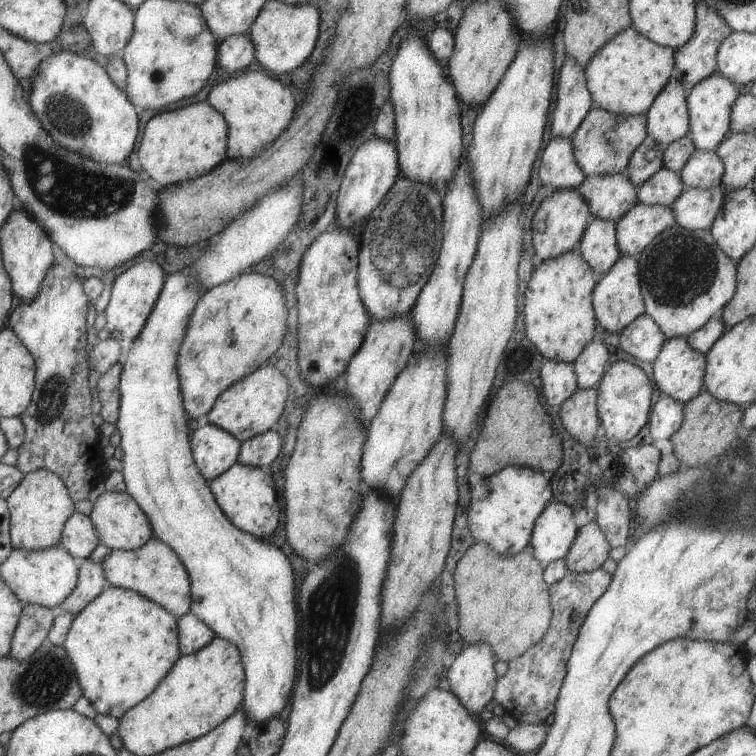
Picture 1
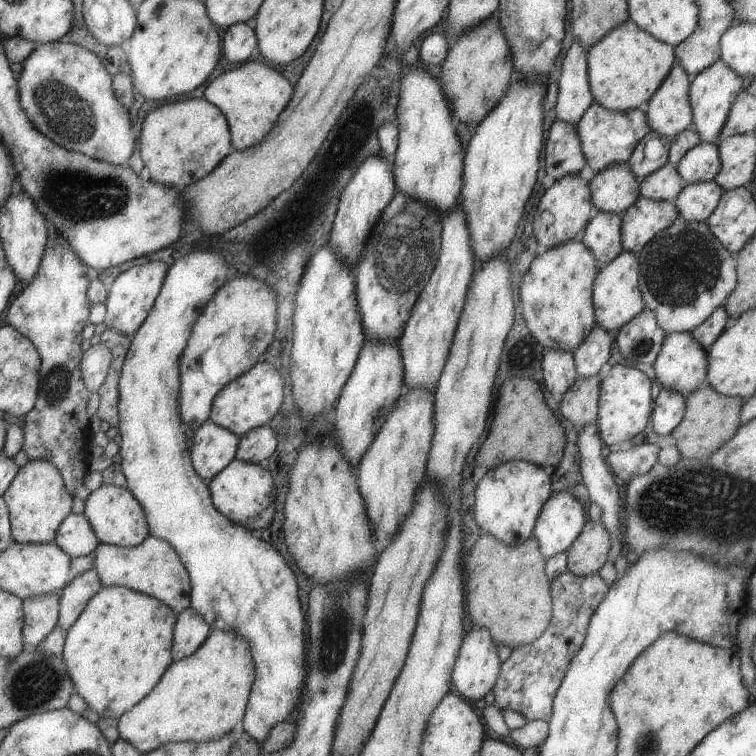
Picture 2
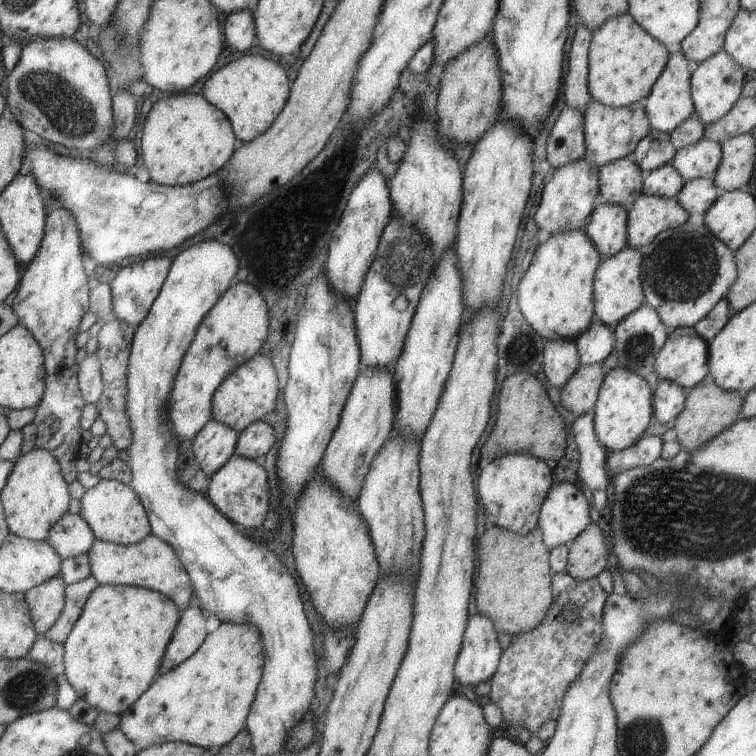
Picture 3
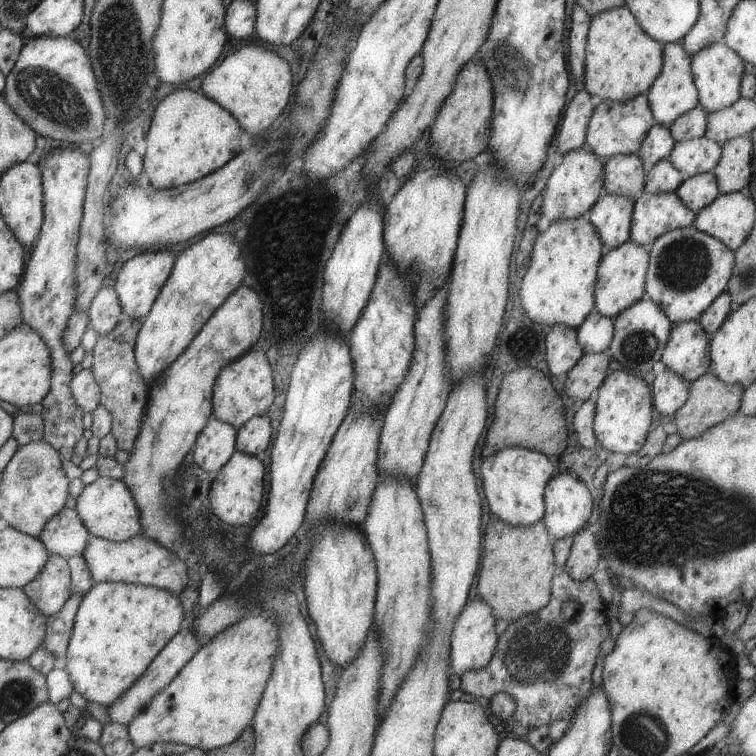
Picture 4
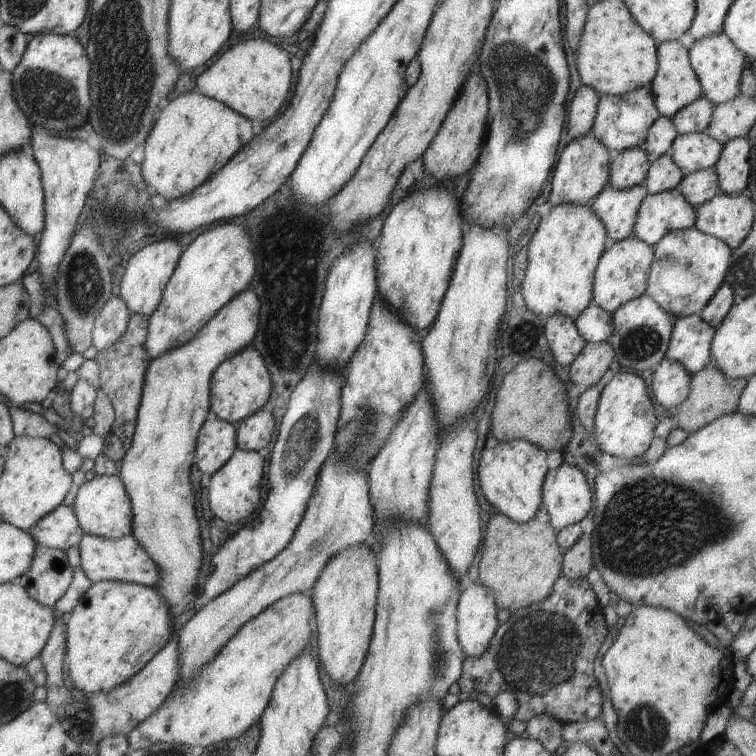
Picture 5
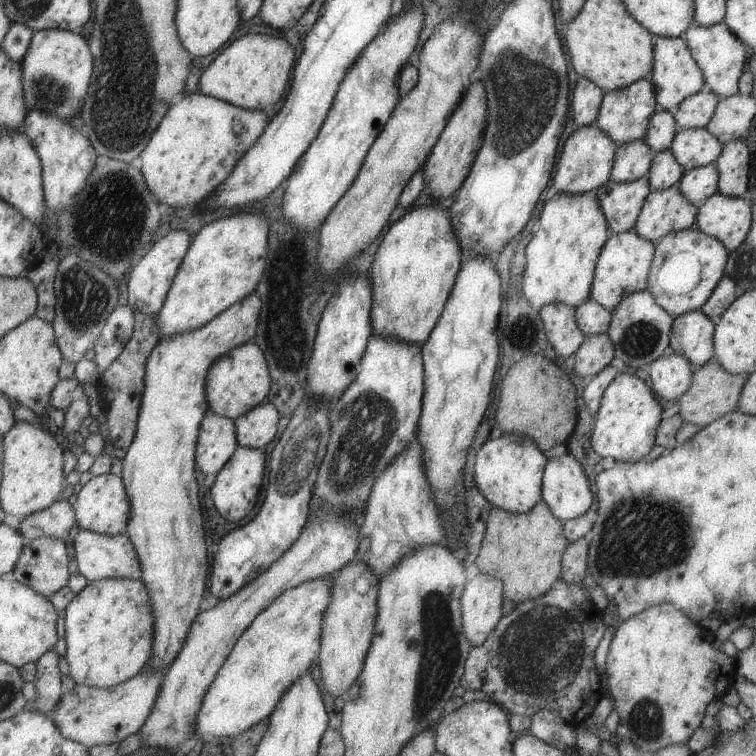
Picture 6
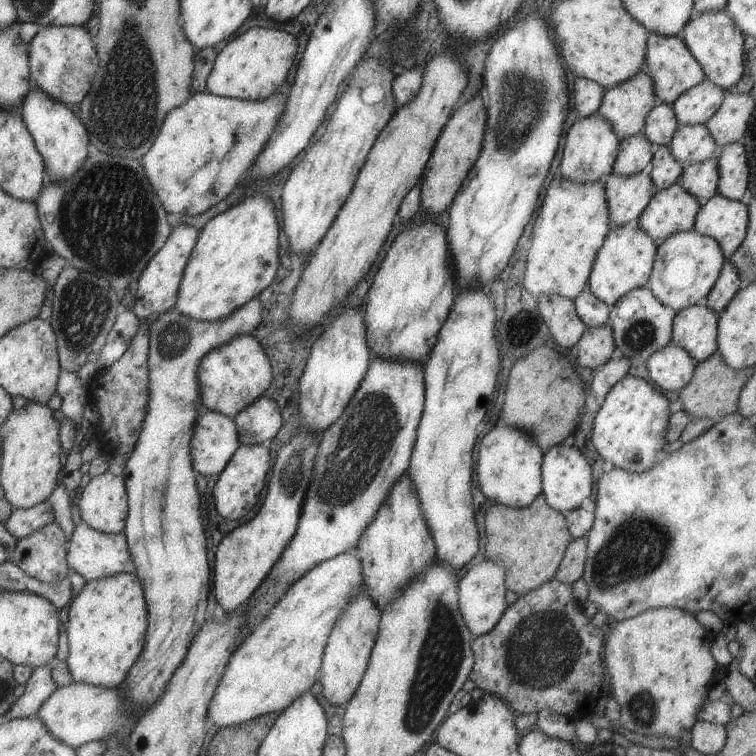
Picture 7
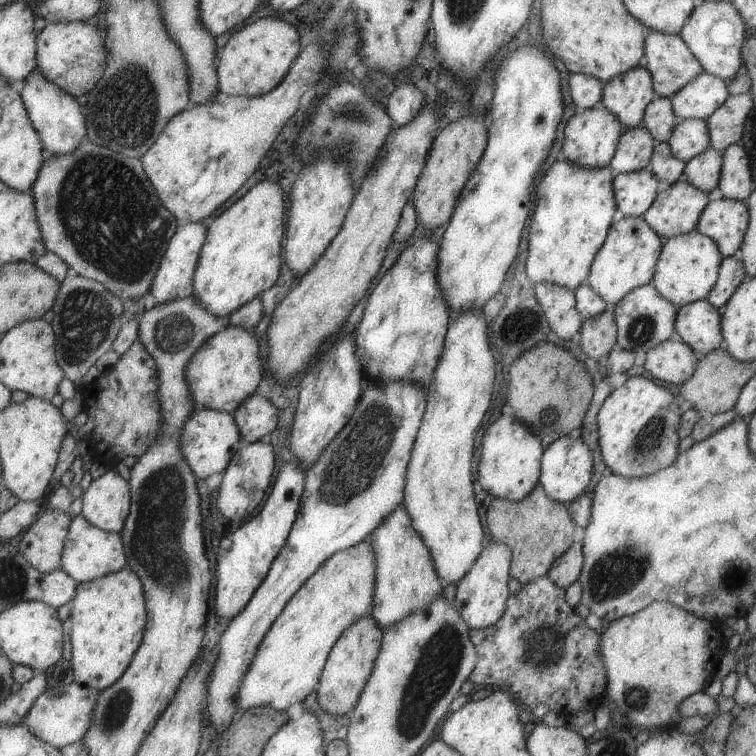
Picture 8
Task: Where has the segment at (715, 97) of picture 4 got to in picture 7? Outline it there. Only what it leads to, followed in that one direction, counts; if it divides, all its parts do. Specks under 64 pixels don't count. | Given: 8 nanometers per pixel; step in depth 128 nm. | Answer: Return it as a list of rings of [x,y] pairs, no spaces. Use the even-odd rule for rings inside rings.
[[[725,10],[693,14],[683,26],[681,40],[689,53],[701,66],[706,80],[727,92],[743,76],[743,44],[745,36],[733,24]]]

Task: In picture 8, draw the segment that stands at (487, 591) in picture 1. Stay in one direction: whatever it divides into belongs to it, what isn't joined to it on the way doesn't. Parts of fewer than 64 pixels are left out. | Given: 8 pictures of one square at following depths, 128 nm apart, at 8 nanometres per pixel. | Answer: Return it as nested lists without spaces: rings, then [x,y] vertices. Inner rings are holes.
[[[539,484],[523,500],[509,502],[493,498],[486,514],[487,528],[493,542],[505,544],[511,550],[509,578],[521,585],[547,575],[551,564],[573,543],[576,526],[565,505],[549,500]]]

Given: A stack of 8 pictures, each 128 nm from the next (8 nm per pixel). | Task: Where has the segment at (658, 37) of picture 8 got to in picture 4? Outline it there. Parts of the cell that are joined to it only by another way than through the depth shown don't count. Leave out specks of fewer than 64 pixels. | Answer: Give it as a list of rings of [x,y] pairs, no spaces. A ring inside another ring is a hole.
[[[672,42],[662,45],[661,70],[645,93],[654,121],[662,125],[669,124],[698,104],[698,90],[690,71],[690,54],[682,44]]]

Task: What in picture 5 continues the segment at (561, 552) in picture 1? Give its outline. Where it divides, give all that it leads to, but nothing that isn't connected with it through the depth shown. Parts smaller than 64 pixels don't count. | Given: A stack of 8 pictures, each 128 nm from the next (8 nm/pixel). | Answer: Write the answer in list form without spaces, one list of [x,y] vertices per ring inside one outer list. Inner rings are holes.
[[[565,461],[545,473],[541,494],[555,531],[578,523],[591,508],[591,488],[583,471]]]

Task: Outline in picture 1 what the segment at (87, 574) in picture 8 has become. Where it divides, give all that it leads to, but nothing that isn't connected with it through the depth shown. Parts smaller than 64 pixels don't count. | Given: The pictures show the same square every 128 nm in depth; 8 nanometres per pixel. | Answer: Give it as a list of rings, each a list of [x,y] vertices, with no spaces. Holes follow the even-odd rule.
[[[153,536],[142,547],[130,551],[110,549],[99,564],[110,586],[134,590],[176,619],[190,610],[190,580],[187,571],[175,552]]]

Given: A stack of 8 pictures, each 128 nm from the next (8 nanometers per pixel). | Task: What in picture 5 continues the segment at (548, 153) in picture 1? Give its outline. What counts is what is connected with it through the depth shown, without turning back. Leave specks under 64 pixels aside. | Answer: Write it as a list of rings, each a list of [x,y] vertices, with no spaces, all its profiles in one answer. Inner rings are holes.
[[[581,85],[574,92],[569,102],[567,134],[563,134],[563,140],[577,139],[592,130],[598,96],[598,92],[587,85]]]

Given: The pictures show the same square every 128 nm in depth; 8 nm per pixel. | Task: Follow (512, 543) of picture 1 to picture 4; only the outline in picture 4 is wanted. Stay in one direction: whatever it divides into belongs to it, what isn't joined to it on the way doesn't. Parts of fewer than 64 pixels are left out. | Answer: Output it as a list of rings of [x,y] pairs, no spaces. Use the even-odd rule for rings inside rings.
[[[507,447],[483,458],[479,472],[491,517],[514,527],[528,527],[544,515],[545,485],[557,470],[542,452],[525,447]]]

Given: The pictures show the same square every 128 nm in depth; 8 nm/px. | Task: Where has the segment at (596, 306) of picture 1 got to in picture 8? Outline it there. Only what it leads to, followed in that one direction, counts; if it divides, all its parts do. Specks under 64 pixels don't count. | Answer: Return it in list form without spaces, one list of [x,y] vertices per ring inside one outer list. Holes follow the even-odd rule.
[[[627,216],[615,220],[607,232],[603,245],[597,250],[591,262],[585,283],[608,306],[615,305],[627,292],[650,283],[662,242],[663,239],[649,228],[641,217]]]

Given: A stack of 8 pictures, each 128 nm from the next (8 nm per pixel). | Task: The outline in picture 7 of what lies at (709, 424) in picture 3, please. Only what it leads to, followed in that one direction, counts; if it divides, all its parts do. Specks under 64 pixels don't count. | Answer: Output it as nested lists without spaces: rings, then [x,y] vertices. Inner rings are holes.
[[[716,351],[710,358],[695,366],[691,382],[678,392],[678,398],[683,406],[682,410],[690,416],[691,420],[707,418],[713,423],[720,422],[723,416],[736,413],[740,389],[745,385],[753,370],[754,368],[735,370],[727,367]]]

